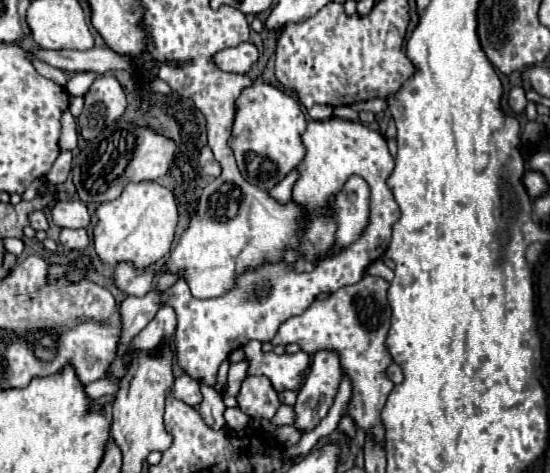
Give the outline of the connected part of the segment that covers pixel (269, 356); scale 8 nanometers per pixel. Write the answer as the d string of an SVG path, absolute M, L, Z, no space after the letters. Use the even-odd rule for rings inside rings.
M250 341L242 349L250 359L250 375L266 375L276 391L300 387L300 371L306 369L310 361L304 351L294 355L276 355L273 351L262 353L258 341Z

